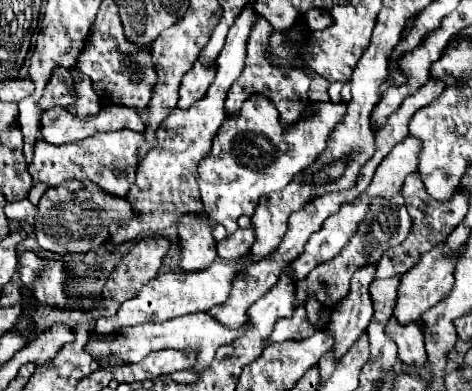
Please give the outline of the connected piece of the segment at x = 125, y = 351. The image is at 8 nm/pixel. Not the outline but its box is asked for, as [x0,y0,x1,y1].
[86,312,252,372]

